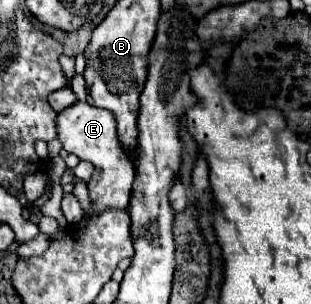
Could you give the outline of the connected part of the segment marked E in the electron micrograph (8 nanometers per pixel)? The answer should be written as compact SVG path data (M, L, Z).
M77 102L65 108L65 112L59 112L57 132L67 152L79 156L81 160L89 160L95 164L95 172L87 188L97 208L127 208L135 172L133 172L133 162L131 162L129 152L125 152L123 144L117 138L117 122L115 122L113 112L105 108L97 108L97 106L93 108L87 102Z

